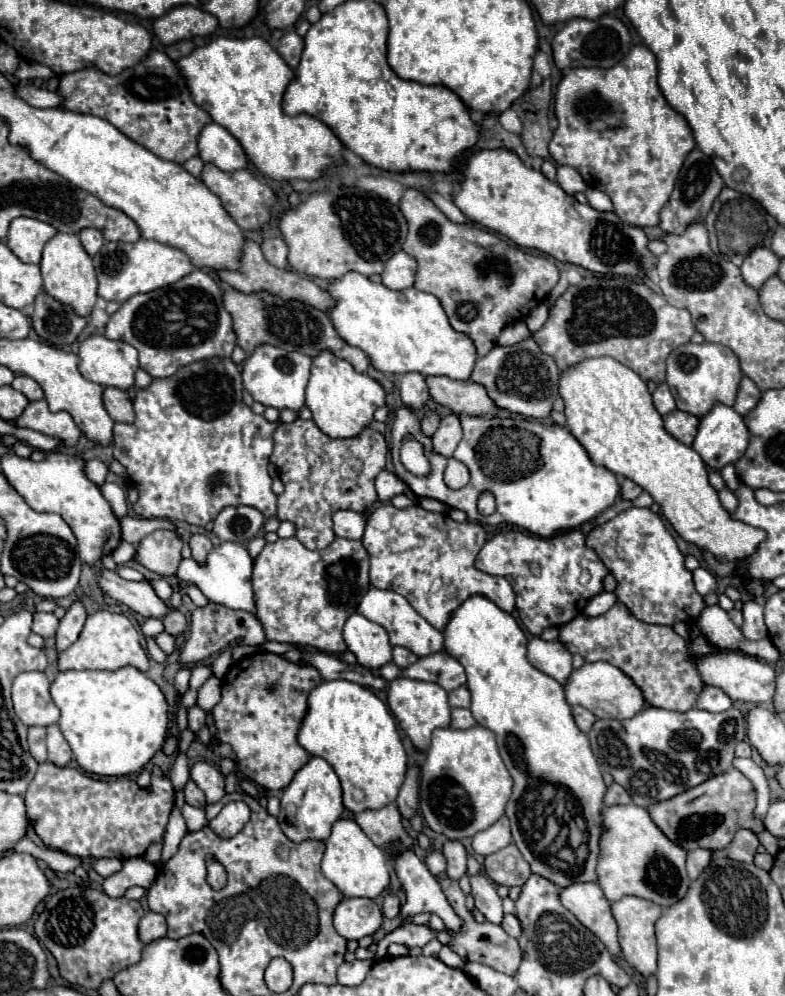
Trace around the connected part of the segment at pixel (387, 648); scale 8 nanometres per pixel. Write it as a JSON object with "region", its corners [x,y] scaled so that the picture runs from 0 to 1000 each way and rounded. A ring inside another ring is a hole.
{"region":[[[450,614],[437,631],[437,641],[442,651],[455,659],[457,667],[465,671],[483,671],[498,665],[498,647],[488,629],[468,622],[465,618]]]}

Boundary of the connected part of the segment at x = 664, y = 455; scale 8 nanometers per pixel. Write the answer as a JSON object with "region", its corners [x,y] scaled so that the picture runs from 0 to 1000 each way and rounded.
{"region":[[[776,357],[745,359],[712,376],[712,396],[720,404],[722,430],[748,452],[755,466],[771,468],[781,476],[796,478],[814,486],[822,494],[827,494],[829,500],[839,506],[843,518],[870,542],[883,544],[916,562],[946,562],[957,554],[962,554],[964,546],[975,540],[975,534],[967,530],[957,530],[941,522],[931,522],[929,514],[918,508],[913,494],[901,482],[901,472],[893,458],[883,450],[865,446],[865,442],[847,434],[845,420],[839,414],[834,414],[822,384],[804,369]]]}

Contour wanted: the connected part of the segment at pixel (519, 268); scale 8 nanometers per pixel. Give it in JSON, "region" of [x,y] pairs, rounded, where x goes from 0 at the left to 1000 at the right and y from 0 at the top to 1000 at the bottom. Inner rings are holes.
{"region":[[[518,189],[508,209],[521,225],[521,237],[513,245],[513,251],[531,261],[531,275],[529,275],[529,289],[552,295],[559,299],[572,325],[577,331],[595,335],[608,351],[608,359],[615,359],[628,347],[636,333],[659,321],[669,321],[676,309],[689,305],[697,295],[707,289],[712,281],[712,271],[706,260],[693,255],[666,253],[648,241],[623,235],[623,231],[610,231],[595,225],[577,225],[549,201],[544,201],[534,191]]]}

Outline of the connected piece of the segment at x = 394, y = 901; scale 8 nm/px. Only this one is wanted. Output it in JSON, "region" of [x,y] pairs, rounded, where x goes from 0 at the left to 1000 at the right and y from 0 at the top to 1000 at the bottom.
{"region":[[[506,898],[490,900],[490,904],[488,904],[488,918],[490,918],[490,922],[503,922],[508,918],[508,914],[511,914],[508,900]]]}

